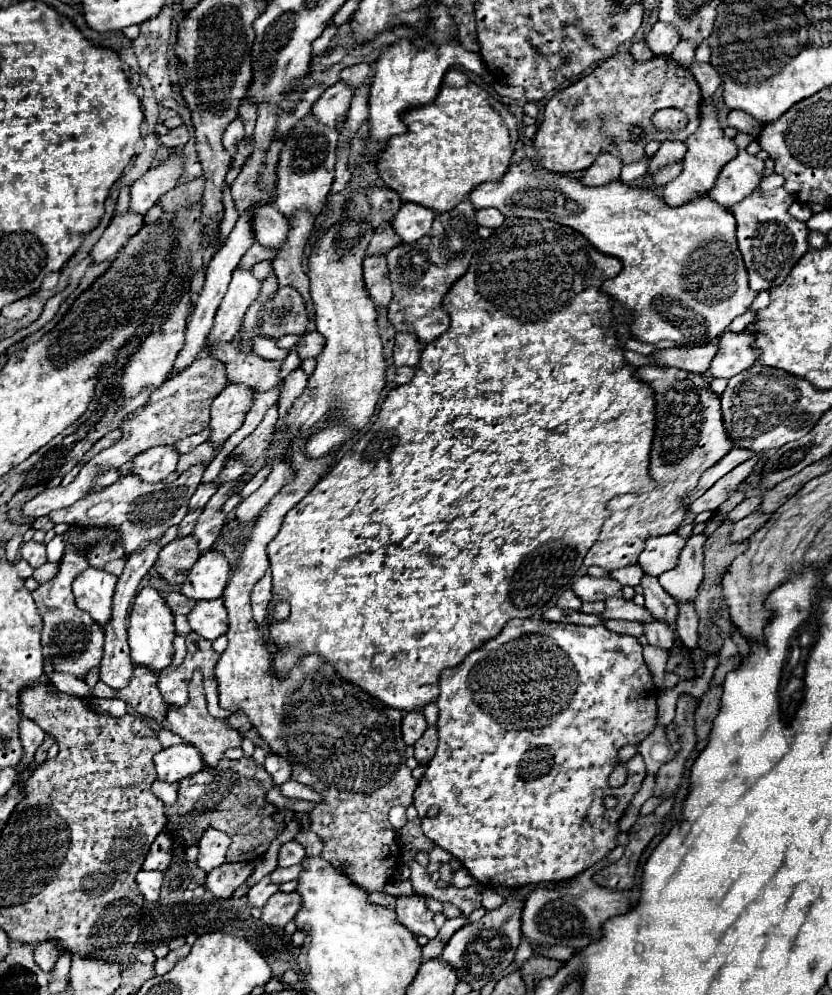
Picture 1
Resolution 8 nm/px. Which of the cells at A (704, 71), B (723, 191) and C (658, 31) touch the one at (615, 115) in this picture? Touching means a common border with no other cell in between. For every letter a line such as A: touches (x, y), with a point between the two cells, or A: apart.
A: touches (696, 82)
B: apart
C: touches (661, 56)

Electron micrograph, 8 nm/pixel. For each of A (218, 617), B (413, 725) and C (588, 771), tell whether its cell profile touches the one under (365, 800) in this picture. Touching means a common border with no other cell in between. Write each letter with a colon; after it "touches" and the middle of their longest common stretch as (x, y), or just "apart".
A: touches (226, 614)
B: touches (401, 730)
C: touches (414, 791)

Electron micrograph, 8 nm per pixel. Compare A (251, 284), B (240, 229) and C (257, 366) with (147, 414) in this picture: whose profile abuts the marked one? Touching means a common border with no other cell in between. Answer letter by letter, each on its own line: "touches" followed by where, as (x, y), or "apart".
A: touches (207, 355)
B: touches (186, 367)
C: touches (225, 367)

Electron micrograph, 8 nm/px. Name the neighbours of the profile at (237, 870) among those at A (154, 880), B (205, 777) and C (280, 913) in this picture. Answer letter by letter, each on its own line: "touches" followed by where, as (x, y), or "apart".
A: apart
B: touches (239, 861)
C: apart

